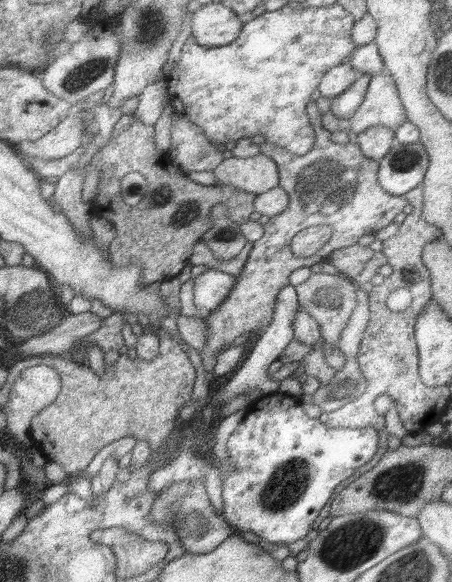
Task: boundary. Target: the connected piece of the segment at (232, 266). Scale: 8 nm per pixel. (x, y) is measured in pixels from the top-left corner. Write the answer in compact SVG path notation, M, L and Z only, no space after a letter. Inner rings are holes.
M199 239L199 241L195 243L195 247L193 247L193 253L191 253L189 263L191 263L193 267L205 265L207 269L219 269L219 271L223 271L223 273L229 273L229 275L239 277L239 275L241 275L241 271L243 271L243 265L245 265L245 261L247 261L247 257L249 257L249 253L251 253L251 249L253 249L253 243L249 243L249 241L247 241L247 243L245 243L245 247L241 249L241 253L239 253L235 259L229 259L229 261L225 261L225 263L215 265L213 255L211 255L211 251L209 251L207 243L203 243L203 241Z

